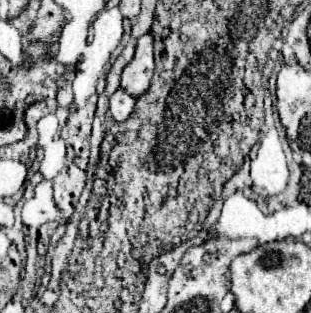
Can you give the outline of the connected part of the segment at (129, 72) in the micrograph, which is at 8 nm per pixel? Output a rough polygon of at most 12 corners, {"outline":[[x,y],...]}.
{"outline":[[153,35],[137,39],[121,87],[131,97],[147,93],[153,77]]}

